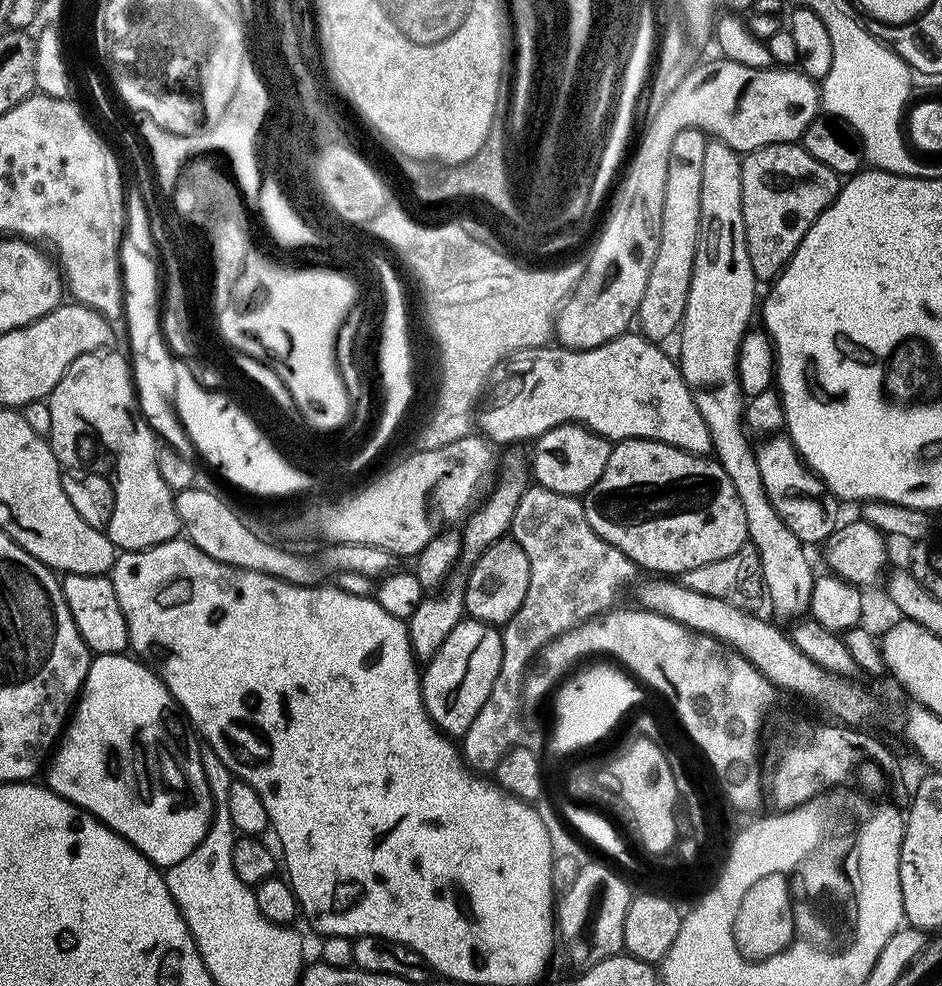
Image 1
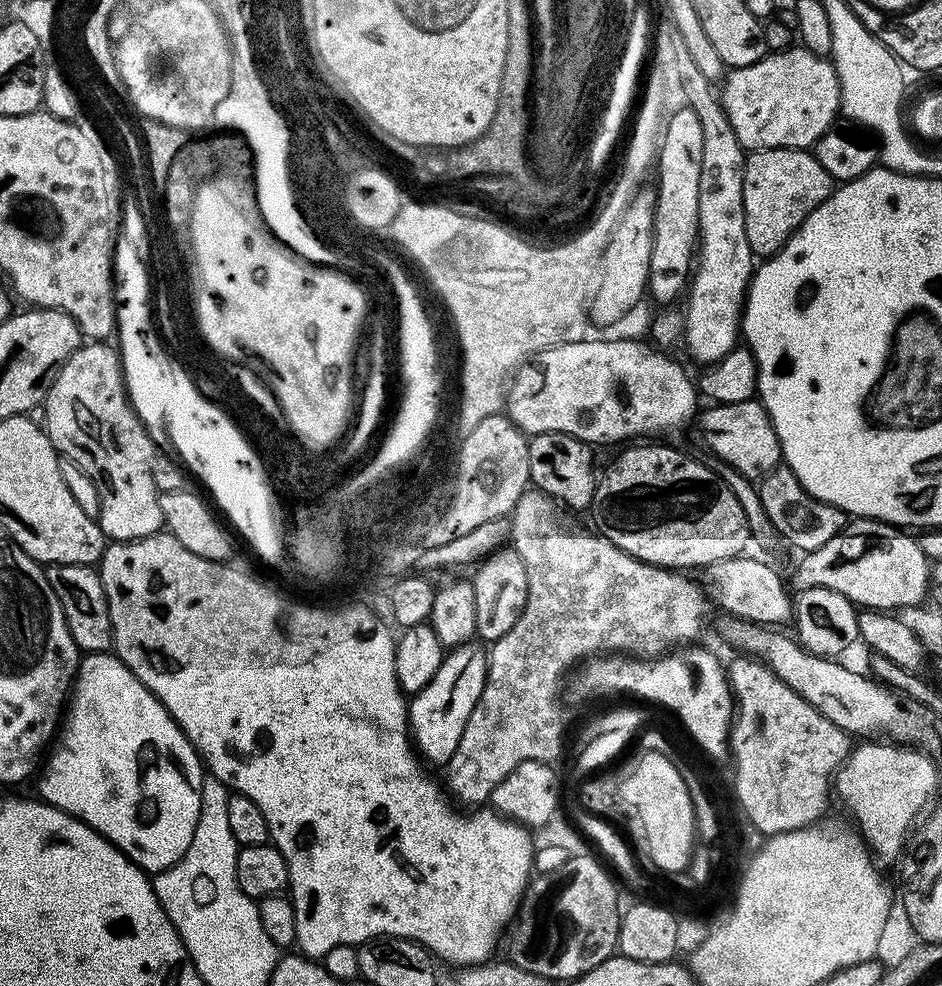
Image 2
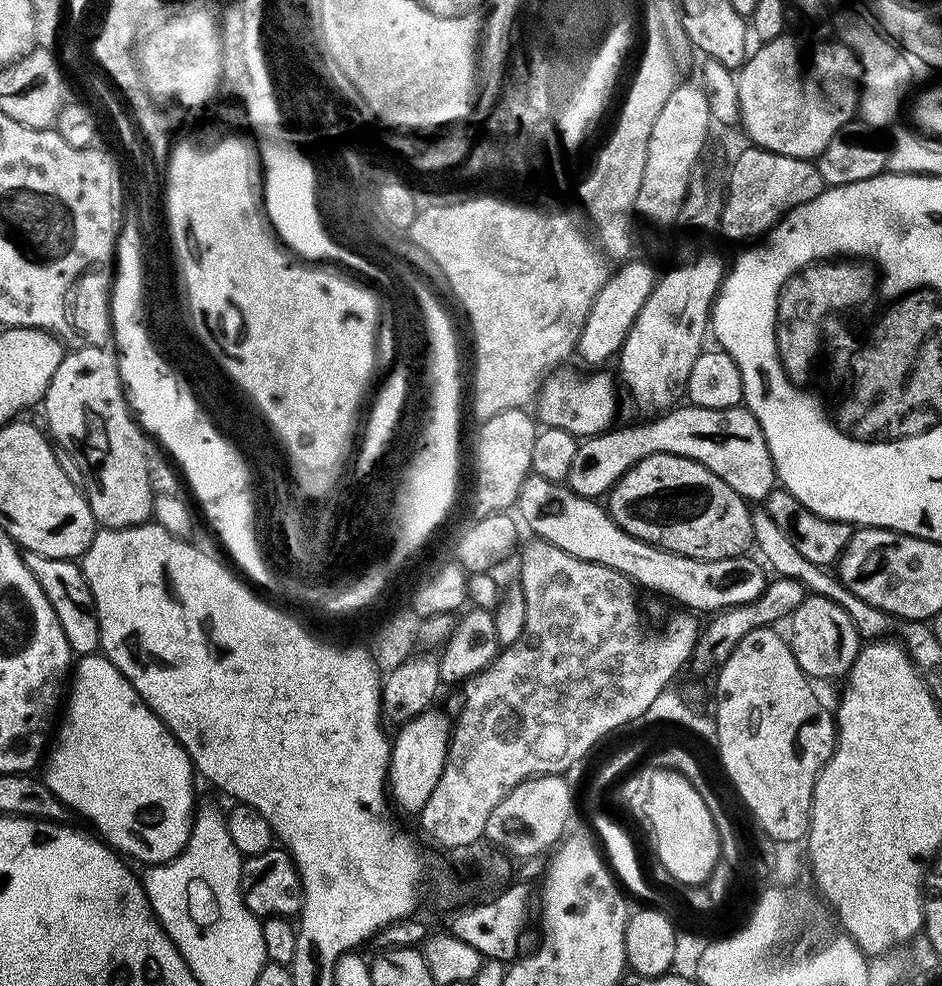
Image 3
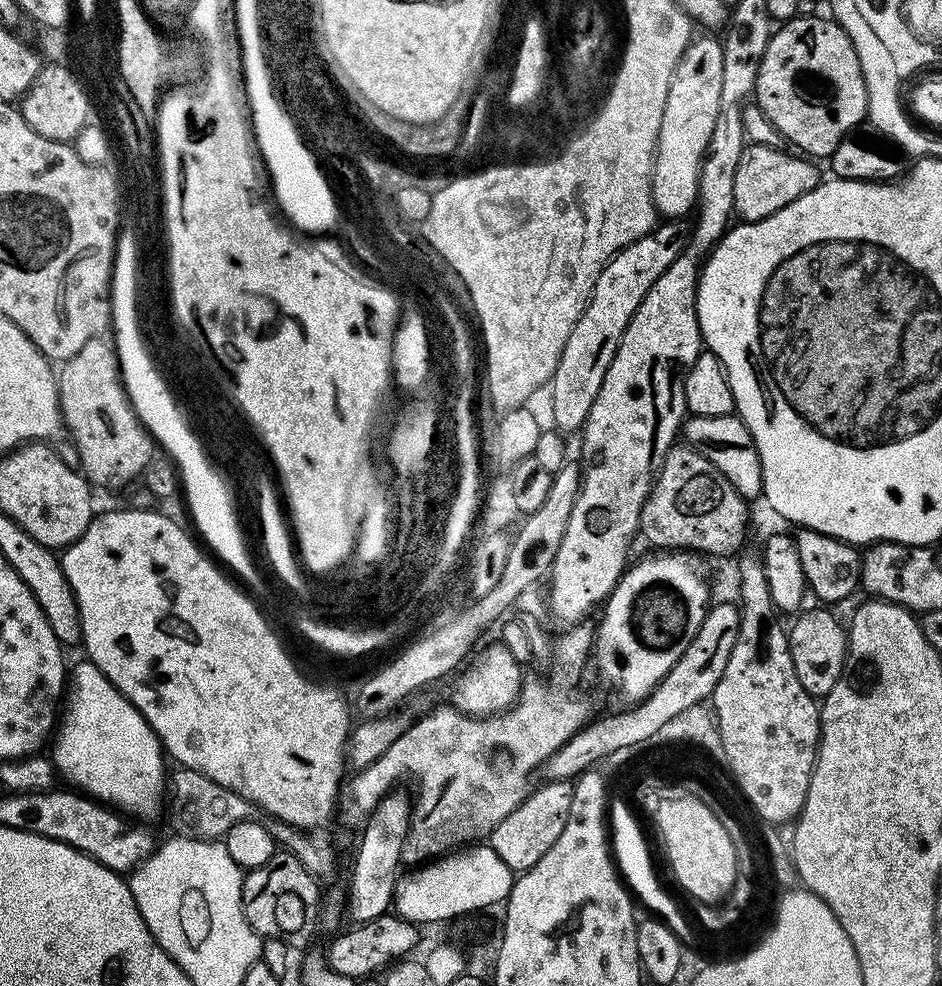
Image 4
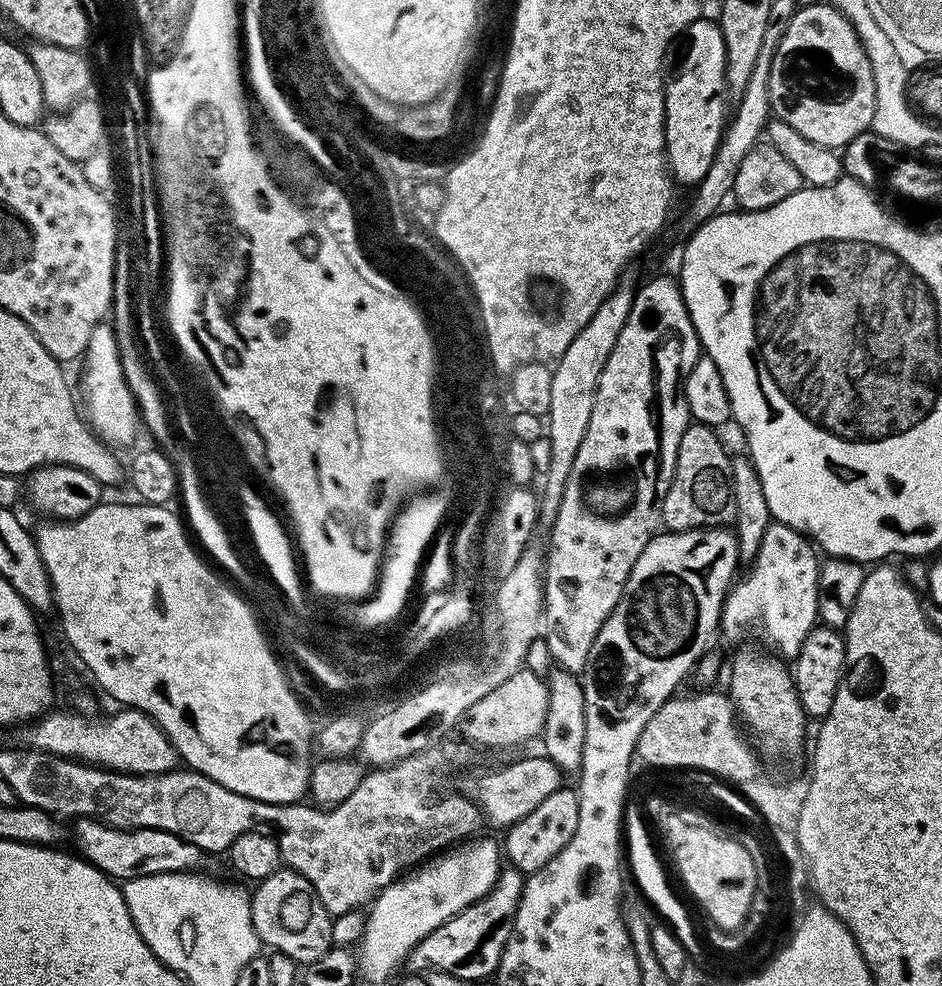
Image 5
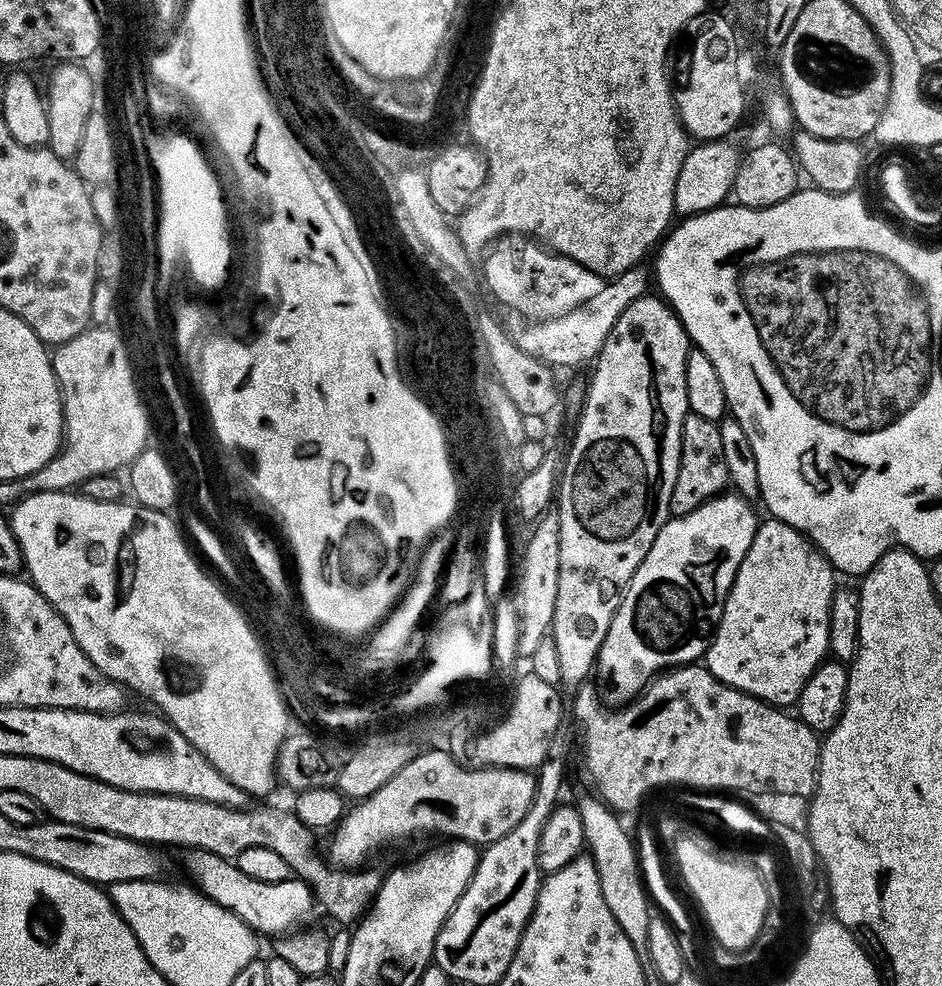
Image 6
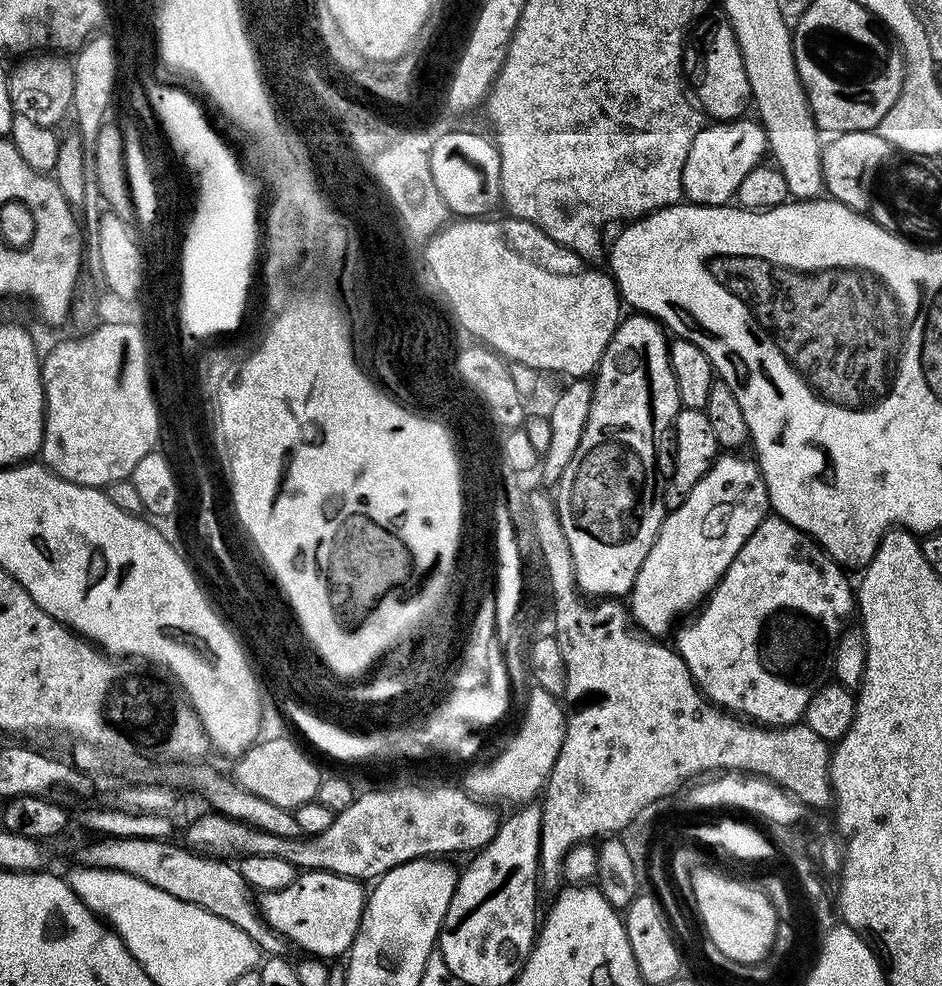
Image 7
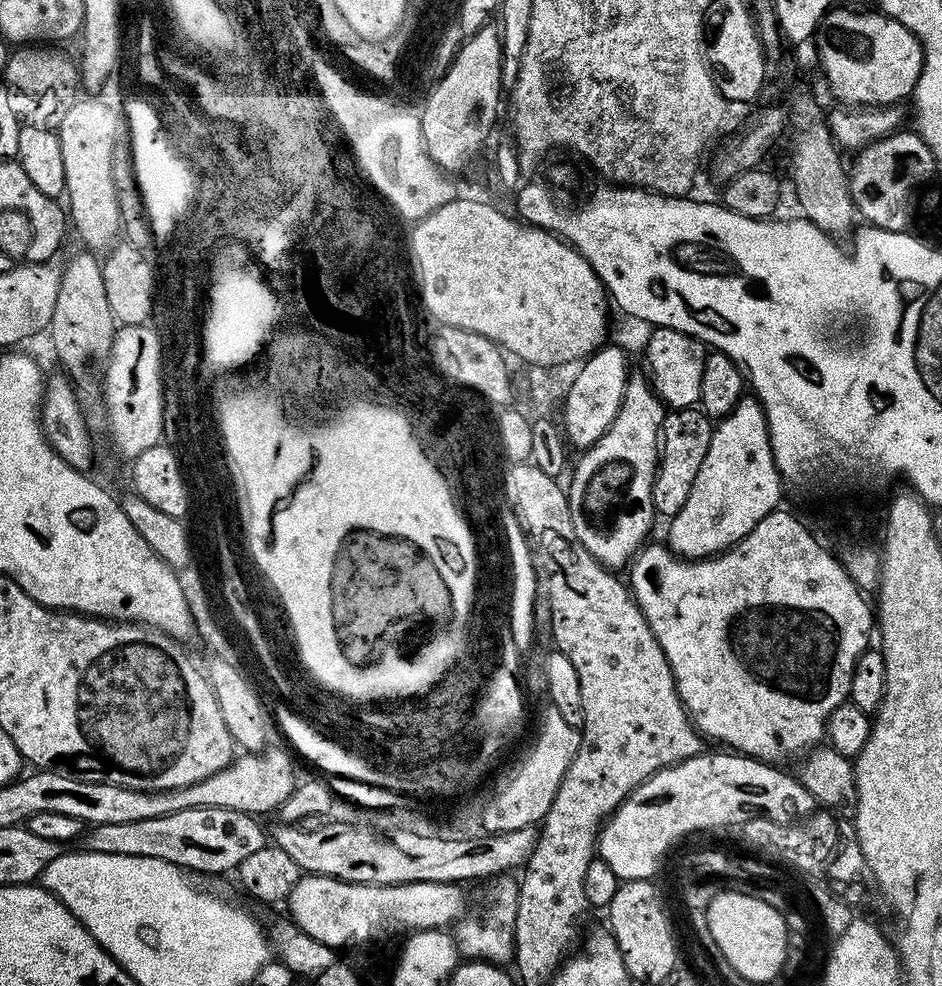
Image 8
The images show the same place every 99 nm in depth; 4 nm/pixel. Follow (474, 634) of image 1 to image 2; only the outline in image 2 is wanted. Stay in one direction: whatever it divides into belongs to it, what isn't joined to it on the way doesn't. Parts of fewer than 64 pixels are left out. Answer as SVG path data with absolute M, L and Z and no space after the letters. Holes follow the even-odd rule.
M480 642L457 644L445 655L438 672L428 685L411 697L408 705L408 727L413 745L429 765L447 766L462 742L462 730L470 722L470 714L482 698L488 677L488 648Z

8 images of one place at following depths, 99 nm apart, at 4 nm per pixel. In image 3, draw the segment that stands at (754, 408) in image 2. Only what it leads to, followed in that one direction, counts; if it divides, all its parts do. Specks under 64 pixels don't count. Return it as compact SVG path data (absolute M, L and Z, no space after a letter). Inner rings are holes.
M685 403L683 406L670 408L655 418L645 420L648 421L637 428L616 426L596 436L581 439L574 450L573 461L570 462L567 486L584 498L603 497L639 460L661 452L678 454L682 458L690 458L706 466L706 470L717 474L731 489L749 502L765 501L776 487L776 467L766 446L762 426L758 426L754 414L747 408L741 406L726 410L710 410Z

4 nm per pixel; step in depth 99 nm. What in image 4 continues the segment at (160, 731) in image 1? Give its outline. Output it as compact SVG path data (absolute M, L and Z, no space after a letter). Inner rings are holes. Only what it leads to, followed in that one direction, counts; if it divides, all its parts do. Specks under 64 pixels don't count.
M91 662L83 663L73 672L71 669L62 723L54 732L50 759L55 771L59 775L61 772L73 789L93 800L137 821L153 822L162 816L162 797L166 792L164 746L144 715L106 679L102 670Z

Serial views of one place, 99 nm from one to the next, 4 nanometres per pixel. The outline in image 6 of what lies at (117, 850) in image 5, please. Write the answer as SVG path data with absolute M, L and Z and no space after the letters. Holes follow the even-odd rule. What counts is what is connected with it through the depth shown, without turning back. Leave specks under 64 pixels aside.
M191 846L185 847L184 868L196 879L195 885L209 900L230 910L247 928L261 937L279 938L293 930L312 912L314 893L309 884L299 878L289 878L282 882L258 882L247 874L242 874L231 859Z

